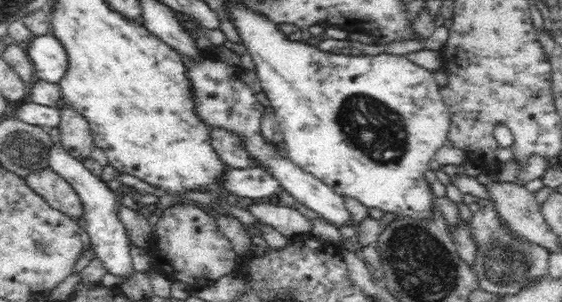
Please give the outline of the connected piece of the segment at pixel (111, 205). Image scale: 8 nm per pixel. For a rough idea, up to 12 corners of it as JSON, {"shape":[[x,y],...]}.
{"shape":[[63,151],[50,168],[73,186],[85,210],[85,232],[107,274],[136,273],[118,217],[116,187]]}

